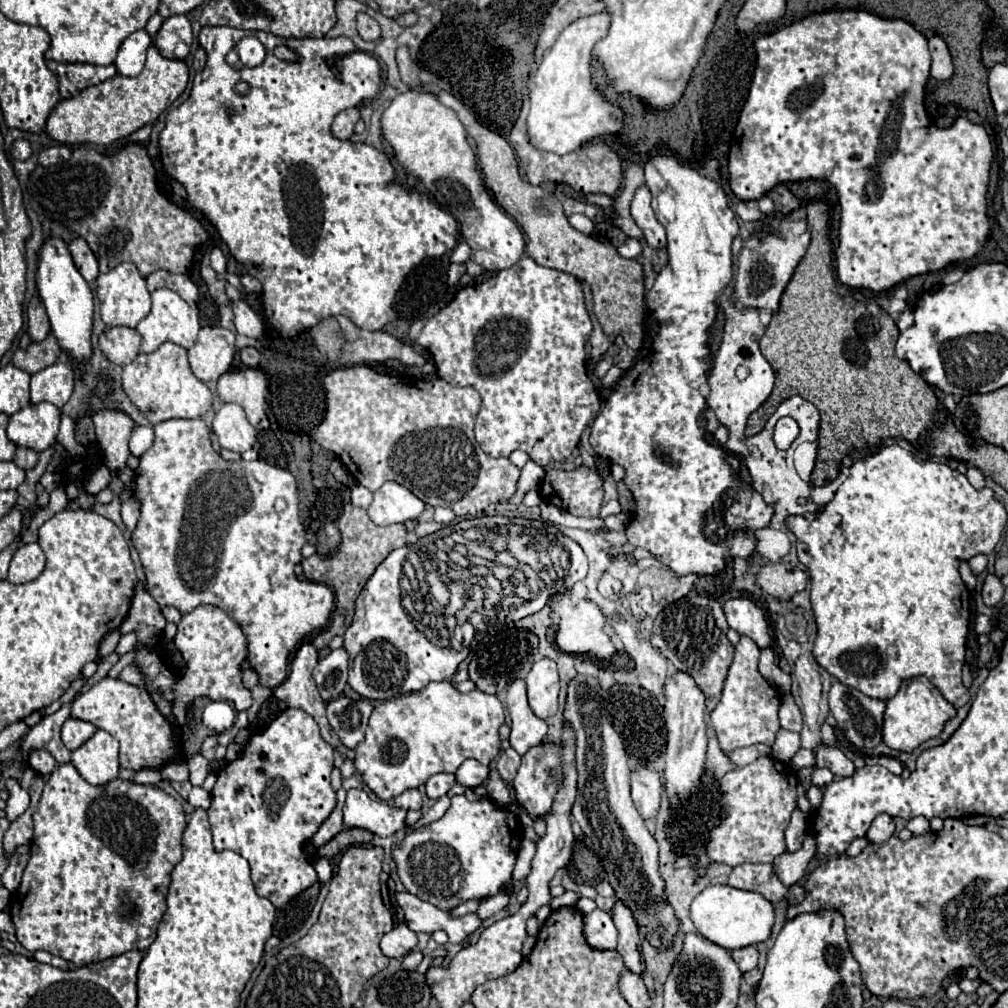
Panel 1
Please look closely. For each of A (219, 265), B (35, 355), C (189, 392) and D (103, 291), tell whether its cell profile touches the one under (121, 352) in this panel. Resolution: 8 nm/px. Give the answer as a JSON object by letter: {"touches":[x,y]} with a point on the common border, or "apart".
{"A":"apart","B":"apart","C":{"touches":[133,360]},"D":{"touches":[122,326]}}

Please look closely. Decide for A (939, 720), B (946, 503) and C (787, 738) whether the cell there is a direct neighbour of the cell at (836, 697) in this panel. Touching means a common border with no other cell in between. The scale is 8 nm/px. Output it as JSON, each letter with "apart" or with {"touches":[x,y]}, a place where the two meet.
{"A":{"touches":[882,721]},"B":{"touches":[859,690]},"C":"apart"}

